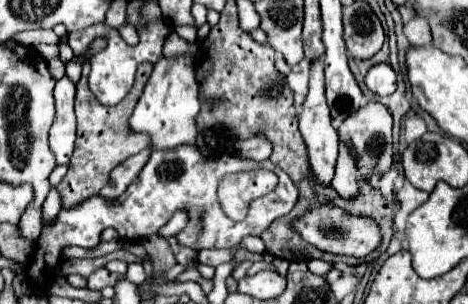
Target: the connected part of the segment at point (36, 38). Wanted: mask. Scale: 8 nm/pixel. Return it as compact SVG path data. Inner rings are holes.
M37 29L22 32L18 35L17 42L26 47L36 48L41 43L58 44L59 37L53 30Z

